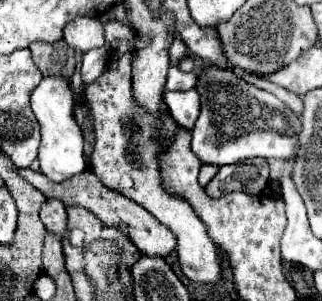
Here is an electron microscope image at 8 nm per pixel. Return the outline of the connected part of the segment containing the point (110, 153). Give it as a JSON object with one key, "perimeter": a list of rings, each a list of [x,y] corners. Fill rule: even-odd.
{"perimeter":[[[122,53],[120,59],[108,59],[102,75],[94,83],[84,85],[84,99],[92,113],[96,135],[90,169],[106,183],[106,187],[148,209],[148,213],[174,233],[178,241],[178,261],[188,279],[198,283],[216,283],[220,279],[218,251],[208,237],[202,219],[196,217],[192,205],[184,201],[184,197],[164,191],[162,185],[160,155],[170,145],[178,125],[174,123],[164,99],[160,115],[150,115],[136,105],[136,99],[132,99],[132,57],[132,53]]]}

